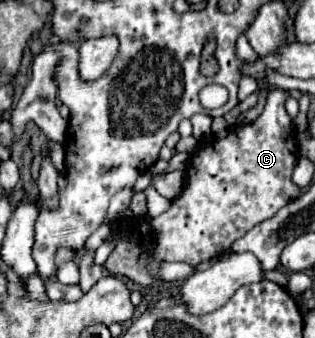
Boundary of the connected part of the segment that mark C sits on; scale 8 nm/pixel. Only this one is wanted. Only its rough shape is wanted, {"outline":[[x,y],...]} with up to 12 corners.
{"outline":[[289,94],[193,152],[183,192],[115,224],[107,272],[139,286],[197,266],[299,196]]}

